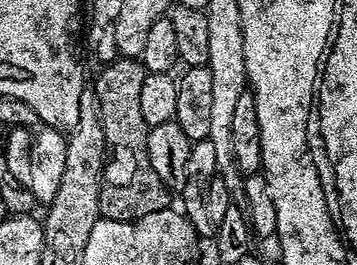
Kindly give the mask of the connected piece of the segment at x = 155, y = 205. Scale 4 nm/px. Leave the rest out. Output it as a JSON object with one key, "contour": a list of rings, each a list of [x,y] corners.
{"contour":[[[136,59],[109,61],[101,69],[104,70],[97,75],[94,88],[108,151],[100,187],[100,216],[115,221],[137,221],[142,215],[154,215],[154,211],[170,205],[170,190],[158,179],[154,167],[150,167],[150,155],[146,151],[150,128],[146,119],[142,119],[142,79],[146,70]]]}

